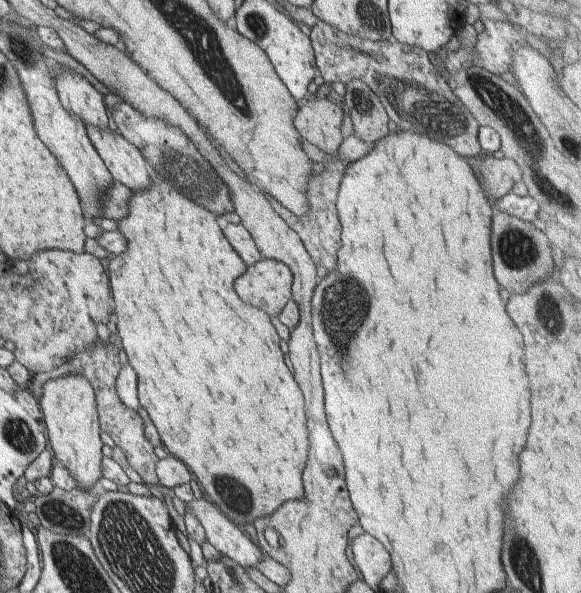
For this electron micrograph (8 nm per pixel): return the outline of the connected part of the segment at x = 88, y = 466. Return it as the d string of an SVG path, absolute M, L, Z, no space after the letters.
M67 372L54 374L41 391L38 398L45 426L48 428L49 442L53 448L54 458L74 476L77 487L87 490L98 490L97 480L102 476L100 420L96 394L91 383L83 376Z

